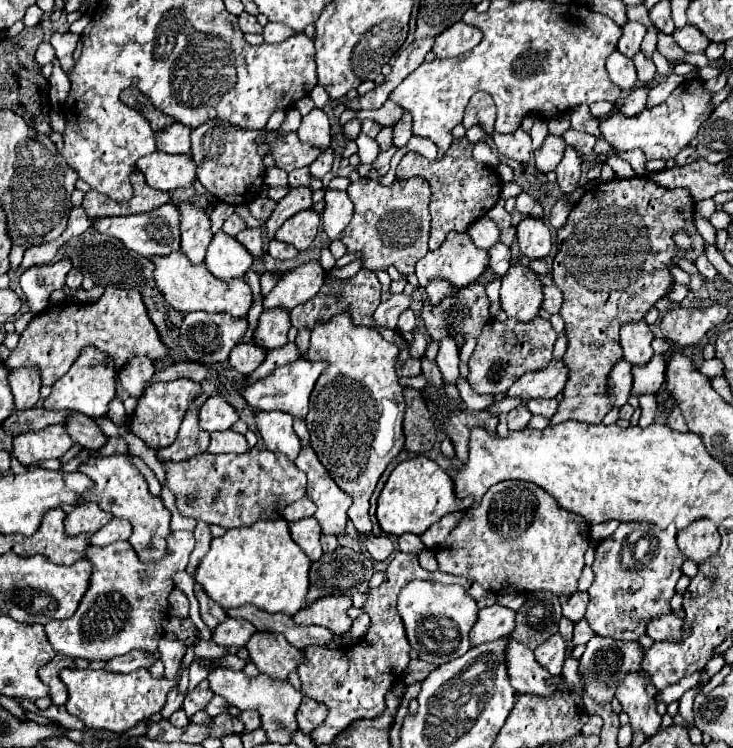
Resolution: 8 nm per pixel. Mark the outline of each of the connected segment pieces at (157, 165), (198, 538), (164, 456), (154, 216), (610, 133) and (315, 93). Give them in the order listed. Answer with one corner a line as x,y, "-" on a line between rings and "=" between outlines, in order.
153,152
137,160
137,170
145,176
147,184
155,190
189,188
197,178
195,162
187,156
169,156
165,152
=
197,522
193,534
195,534
195,550
193,550
193,554
191,554
187,572
193,572
195,566
199,566
199,560
207,554
209,544
211,544
211,538
213,538
213,536
211,536
211,530
209,530
209,524
205,524
205,522
=
201,392
197,398
189,402
189,412
183,418
181,430
177,434
177,440
169,446
157,452
157,458
161,462
181,462
189,460
197,454
203,454
209,446
209,434
199,428
199,408
207,400
205,392
=
169,202
165,206
159,206
157,210
145,212
145,214
131,214
131,216
105,216
91,220
91,226
107,236
113,236
121,240
129,250
135,250
141,256
165,256
173,250
179,250
179,212
=
701,78
685,80
681,86
677,86
677,90
665,102
661,102
653,108
645,108
637,116
629,118
629,116
617,112
611,118
603,120
601,122
603,140
607,140
617,150
641,148
645,152
647,160
675,158
679,154
679,150
683,150
697,136
699,126
711,116
711,106
709,106
711,98
713,98
713,94
709,90
705,90
=
319,84
312,90
310,97
317,108
323,109
327,101
329,101
329,96
326,93
325,88

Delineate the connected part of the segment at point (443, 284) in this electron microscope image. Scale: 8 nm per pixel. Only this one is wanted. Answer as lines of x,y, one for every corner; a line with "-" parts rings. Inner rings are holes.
435,278
435,280
431,280
431,282
425,286
425,292
427,292
427,296
429,296
431,306
437,306
437,304
441,304
445,298
455,296
455,294
457,294
457,288
453,288
453,284
447,282
447,280

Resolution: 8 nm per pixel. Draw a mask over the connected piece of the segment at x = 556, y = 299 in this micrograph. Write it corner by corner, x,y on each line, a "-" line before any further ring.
543,286
543,304
541,304
541,308
551,312
551,314
557,314
561,304
563,304
561,290
557,286

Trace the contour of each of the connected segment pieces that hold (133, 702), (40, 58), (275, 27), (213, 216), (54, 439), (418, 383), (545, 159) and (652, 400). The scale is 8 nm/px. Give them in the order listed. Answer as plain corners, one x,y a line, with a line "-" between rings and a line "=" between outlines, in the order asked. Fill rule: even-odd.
183,665
179,669
177,680
165,680
165,678
153,678
149,672
135,670
131,674
117,674
109,670
61,670
61,680
67,686
69,700
67,700
67,712
77,716
87,728
93,730
109,730
109,732
125,732
145,718
153,716
155,712
161,712
167,700
167,692
177,684
185,671
=
43,42
39,48
37,48
37,52
35,52
35,60
37,60
37,64
49,64
51,60
55,58
55,52
53,52
53,48
51,48
51,44
49,42
=
269,22
267,26
265,26
265,30
263,30
263,36
265,36
265,42
283,42
283,40
287,40
289,36
293,36
295,34
295,30
293,28
289,28
289,26
285,26
285,24
277,24
277,22
=
219,202
216,206
231,206
231,207
215,207
210,214
211,230
217,232
225,220
235,212
233,205
=
61,424
43,428
39,432
23,432
13,438
13,450
11,454
25,466
49,460
49,458
61,458
69,448
73,446
73,440
65,432
=
423,374
411,378
401,377
399,378
399,382
402,386
412,387
417,390
424,389
428,384
428,381
=
547,134
543,146
535,150
535,166
537,166
537,170
553,172
557,168
557,164
561,162
565,148
567,148
567,144
565,144
563,136
=
643,394
639,398
641,404
641,418
639,418
639,426
649,426
655,422
657,416
657,398
651,394

